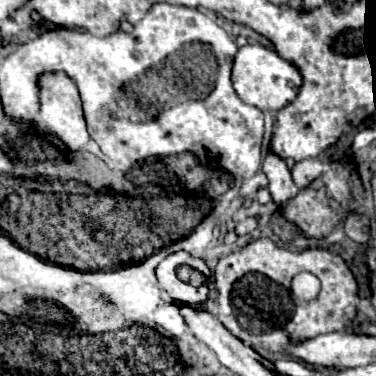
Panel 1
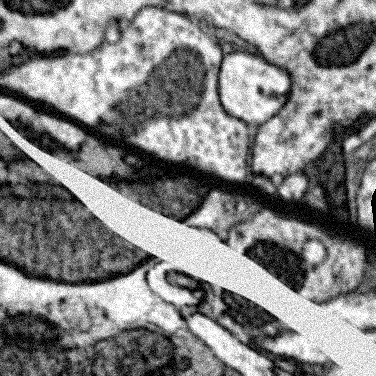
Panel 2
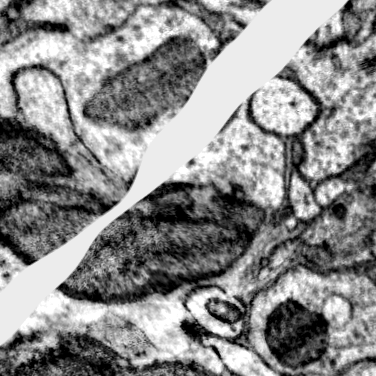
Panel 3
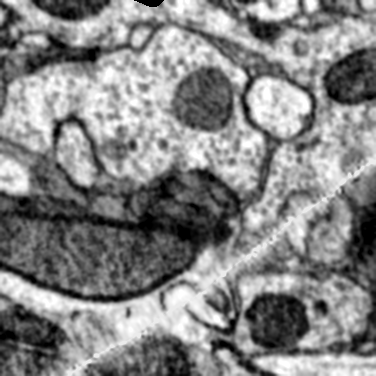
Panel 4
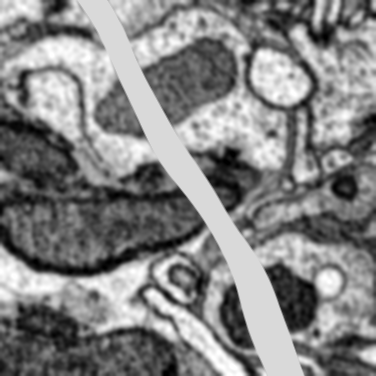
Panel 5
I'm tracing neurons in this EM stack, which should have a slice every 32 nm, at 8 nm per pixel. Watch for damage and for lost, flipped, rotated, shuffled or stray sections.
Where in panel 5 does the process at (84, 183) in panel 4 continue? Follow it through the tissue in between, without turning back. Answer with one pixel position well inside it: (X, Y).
(53, 97)

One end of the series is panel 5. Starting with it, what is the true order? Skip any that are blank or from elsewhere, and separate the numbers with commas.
5, 3, 1, 2, 4

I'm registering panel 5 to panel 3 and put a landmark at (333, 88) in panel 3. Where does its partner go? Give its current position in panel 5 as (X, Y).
(332, 63)

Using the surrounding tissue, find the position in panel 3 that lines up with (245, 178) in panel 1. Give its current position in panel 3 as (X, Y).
(274, 209)

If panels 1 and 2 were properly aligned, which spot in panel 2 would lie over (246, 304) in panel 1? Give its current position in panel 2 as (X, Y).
(238, 301)

